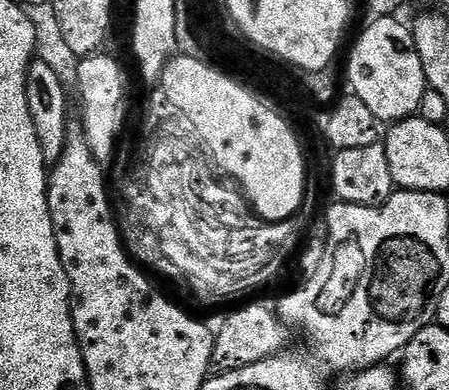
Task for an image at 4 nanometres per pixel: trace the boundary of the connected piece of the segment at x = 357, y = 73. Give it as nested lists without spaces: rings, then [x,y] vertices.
[[[375,17],[372,22],[372,25],[356,39],[355,46],[351,49],[345,81],[346,84],[347,81],[351,84],[350,92],[353,96],[361,99],[361,103],[365,103],[369,111],[373,111],[378,121],[381,123],[404,121],[405,118],[418,114],[421,107],[421,95],[425,95],[425,91],[429,88],[425,67],[421,67],[421,55],[417,55],[415,34],[408,26],[406,29],[395,17]]]

